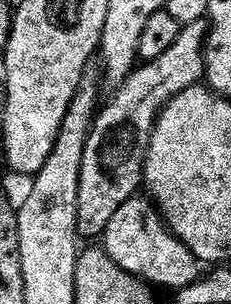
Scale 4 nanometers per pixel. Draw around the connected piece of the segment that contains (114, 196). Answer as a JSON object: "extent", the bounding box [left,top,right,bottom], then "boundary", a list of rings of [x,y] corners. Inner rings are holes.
{"extent":[77,20,206,238],"boundary":[[[204,20],[182,24],[179,35],[175,35],[175,43],[171,43],[163,55],[141,61],[114,88],[117,90],[110,95],[109,102],[98,108],[83,143],[83,159],[79,163],[77,232],[82,238],[100,238],[119,205],[142,188],[145,153],[149,150],[157,114],[176,93],[204,78],[206,36]]]}

